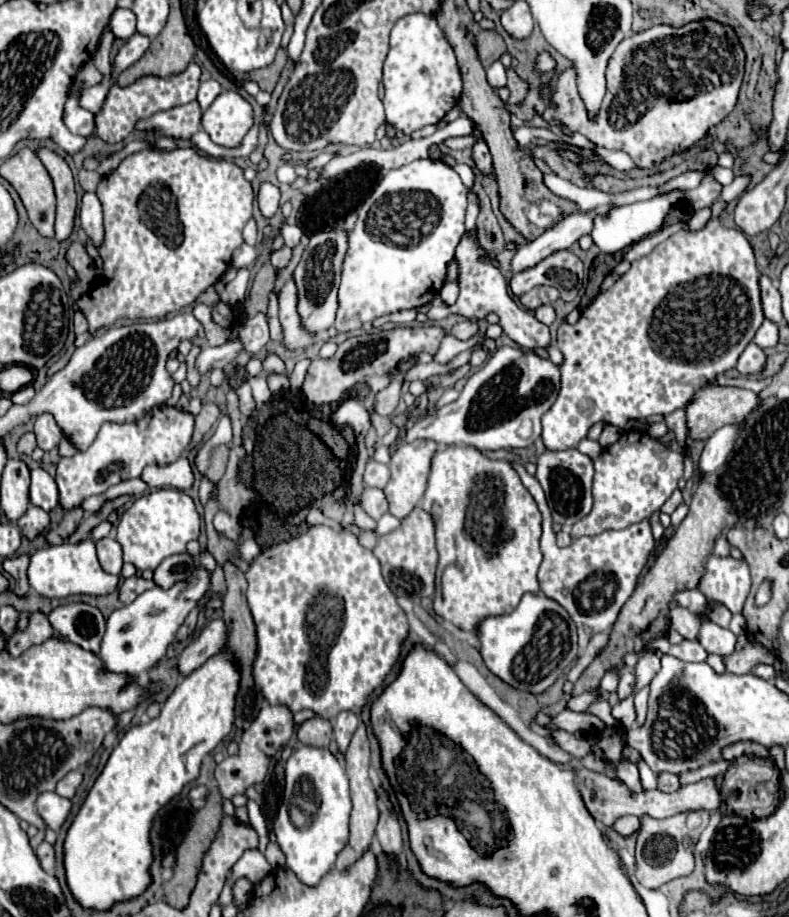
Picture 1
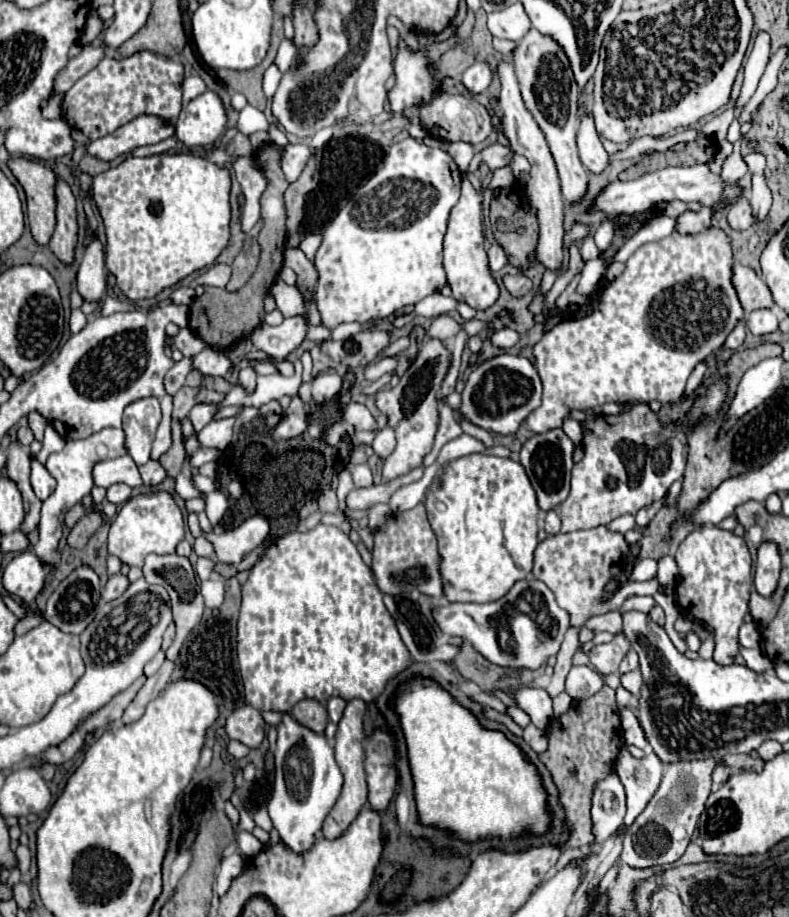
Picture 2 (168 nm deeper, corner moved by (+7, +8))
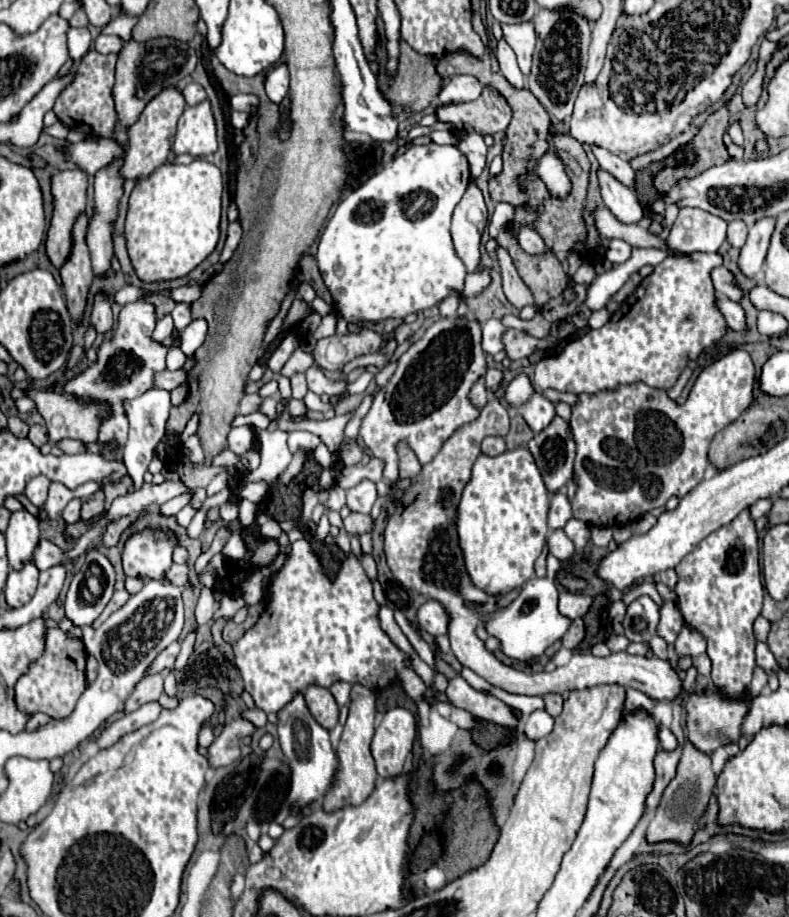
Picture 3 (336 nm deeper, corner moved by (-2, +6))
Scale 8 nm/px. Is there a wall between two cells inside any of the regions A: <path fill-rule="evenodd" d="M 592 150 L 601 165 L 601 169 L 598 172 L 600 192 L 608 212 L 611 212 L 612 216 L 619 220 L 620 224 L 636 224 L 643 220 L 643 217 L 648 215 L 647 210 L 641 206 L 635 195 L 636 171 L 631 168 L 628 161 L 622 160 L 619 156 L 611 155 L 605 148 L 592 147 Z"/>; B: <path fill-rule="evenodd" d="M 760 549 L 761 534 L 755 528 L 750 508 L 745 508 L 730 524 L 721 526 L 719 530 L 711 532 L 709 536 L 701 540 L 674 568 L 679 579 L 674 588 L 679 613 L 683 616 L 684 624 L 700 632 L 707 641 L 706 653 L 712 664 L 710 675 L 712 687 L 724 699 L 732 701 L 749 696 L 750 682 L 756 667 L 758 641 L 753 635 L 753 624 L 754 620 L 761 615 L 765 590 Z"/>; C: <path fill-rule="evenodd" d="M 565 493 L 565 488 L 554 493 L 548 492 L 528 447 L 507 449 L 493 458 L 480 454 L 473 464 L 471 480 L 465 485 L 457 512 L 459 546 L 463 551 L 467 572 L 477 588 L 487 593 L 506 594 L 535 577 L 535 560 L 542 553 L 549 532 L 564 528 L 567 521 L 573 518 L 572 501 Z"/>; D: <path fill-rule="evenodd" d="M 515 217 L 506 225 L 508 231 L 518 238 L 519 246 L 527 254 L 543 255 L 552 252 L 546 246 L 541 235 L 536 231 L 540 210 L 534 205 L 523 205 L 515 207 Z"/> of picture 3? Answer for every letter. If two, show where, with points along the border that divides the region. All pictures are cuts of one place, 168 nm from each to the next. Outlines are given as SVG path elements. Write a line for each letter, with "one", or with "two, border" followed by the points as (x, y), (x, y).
A: two, border (601, 169), (610, 173), (634, 191)
B: one
C: two, border (550, 493), (546, 518), (549, 531)
D: two, border (535, 229), (523, 225), (518, 230), (519, 232), (516, 236)

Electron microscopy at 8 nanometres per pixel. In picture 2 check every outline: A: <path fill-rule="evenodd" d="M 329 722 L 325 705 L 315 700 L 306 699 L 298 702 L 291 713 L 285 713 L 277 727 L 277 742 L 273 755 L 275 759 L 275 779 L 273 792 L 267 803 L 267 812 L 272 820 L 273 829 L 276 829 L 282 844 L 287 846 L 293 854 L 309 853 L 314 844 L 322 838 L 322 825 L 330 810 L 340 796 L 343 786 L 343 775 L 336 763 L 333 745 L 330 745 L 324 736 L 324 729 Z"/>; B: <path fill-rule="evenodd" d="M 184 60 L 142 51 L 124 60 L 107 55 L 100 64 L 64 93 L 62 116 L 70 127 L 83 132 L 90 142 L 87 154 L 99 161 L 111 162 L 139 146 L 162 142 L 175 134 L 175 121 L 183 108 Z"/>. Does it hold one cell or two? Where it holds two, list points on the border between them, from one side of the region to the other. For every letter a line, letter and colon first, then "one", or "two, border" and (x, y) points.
A: two, border (291, 713), (299, 723), (323, 735)
B: two, border (174, 123), (159, 115), (142, 113), (109, 133), (90, 140)

